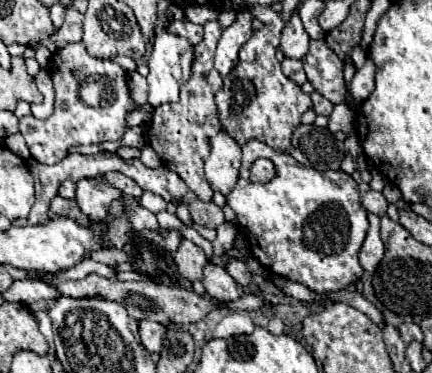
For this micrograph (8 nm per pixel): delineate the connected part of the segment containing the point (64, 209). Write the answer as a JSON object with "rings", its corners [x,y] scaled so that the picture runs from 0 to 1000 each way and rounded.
{"rings":[[[137,523],[123,534],[118,544],[118,571],[123,576],[137,576],[137,582],[160,582],[160,587],[174,587],[183,603],[211,603],[211,592],[183,566],[178,544],[164,539],[164,534],[141,534]]]}

